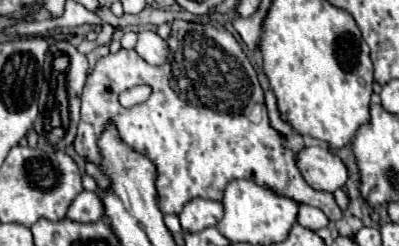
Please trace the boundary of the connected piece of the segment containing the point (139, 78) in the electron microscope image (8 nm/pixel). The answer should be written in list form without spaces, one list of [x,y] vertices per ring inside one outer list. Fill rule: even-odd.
[[[174,20],[168,46],[170,46],[170,56],[162,66],[146,64],[146,60],[142,60],[136,50],[124,50],[124,48],[120,48],[114,54],[110,52],[96,62],[94,70],[88,74],[84,92],[80,96],[82,118],[78,124],[74,150],[86,160],[100,164],[100,152],[98,152],[96,140],[106,126],[104,122],[112,120],[118,128],[120,138],[130,148],[154,160],[156,174],[158,174],[158,180],[156,180],[158,202],[164,214],[180,214],[184,204],[194,198],[222,200],[222,192],[226,184],[236,178],[244,178],[272,190],[278,196],[296,200],[298,204],[316,206],[328,216],[328,220],[340,220],[342,210],[334,202],[334,196],[330,192],[314,190],[304,182],[300,170],[296,168],[294,152],[282,146],[282,136],[268,124],[264,92],[258,84],[258,78],[250,60],[242,52],[236,38],[220,26]],[[138,84],[152,86],[150,98],[132,108],[122,108],[118,102],[118,94]]]

